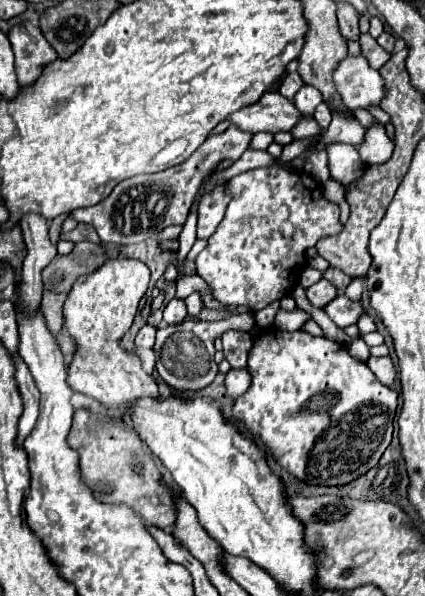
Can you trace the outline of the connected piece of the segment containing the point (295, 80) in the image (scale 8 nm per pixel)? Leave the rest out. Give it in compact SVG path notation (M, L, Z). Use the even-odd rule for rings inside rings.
M291 70L282 82L279 92L286 98L293 100L293 96L295 96L303 85L304 82L301 80L298 72L296 70Z

